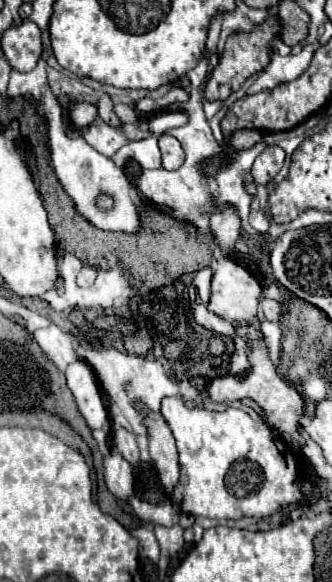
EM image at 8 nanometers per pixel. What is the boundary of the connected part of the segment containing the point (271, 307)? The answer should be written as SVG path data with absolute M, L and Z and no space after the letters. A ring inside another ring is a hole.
M261 299L261 311L265 313L267 319L279 321L279 317L281 317L281 303L273 301L273 299Z

